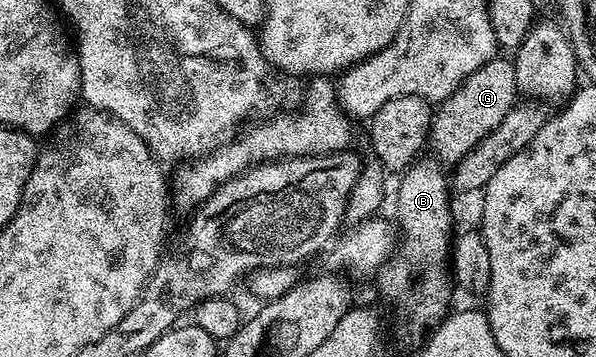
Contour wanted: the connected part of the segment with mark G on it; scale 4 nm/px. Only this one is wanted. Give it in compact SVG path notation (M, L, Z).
M496 56L489 60L478 71L474 71L462 84L462 120L431 121L430 148L438 152L437 157L449 166L457 165L476 145L488 134L500 126L500 122L507 117L518 100L518 82L515 76L514 63L511 59Z

